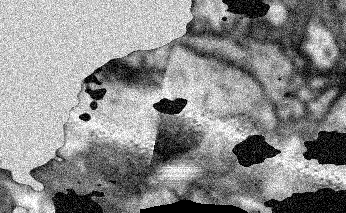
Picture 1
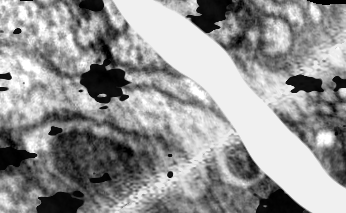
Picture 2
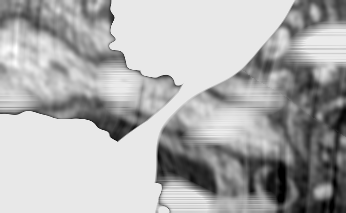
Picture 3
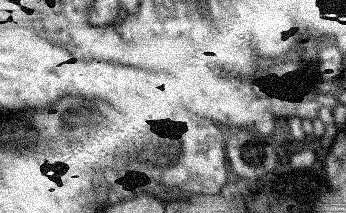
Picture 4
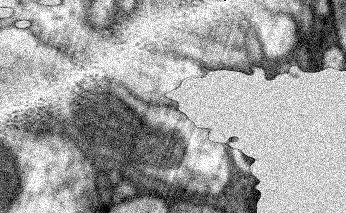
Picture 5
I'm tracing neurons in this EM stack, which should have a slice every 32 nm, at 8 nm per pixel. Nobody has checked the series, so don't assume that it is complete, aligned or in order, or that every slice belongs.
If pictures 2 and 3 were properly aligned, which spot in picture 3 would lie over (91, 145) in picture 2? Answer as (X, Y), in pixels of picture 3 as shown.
(120, 130)

